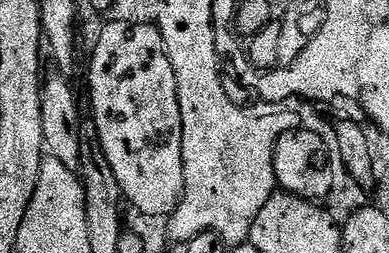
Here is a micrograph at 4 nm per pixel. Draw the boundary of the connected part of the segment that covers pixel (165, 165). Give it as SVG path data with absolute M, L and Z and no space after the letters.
M142 23L146 25L106 25L102 29L102 34L98 37L98 42L94 45L94 58L90 61L90 105L94 108L94 125L98 128L98 138L96 138L97 144L100 146L102 153L108 159L108 163L112 167L112 171L116 175L116 179L120 183L122 188L122 196L127 202L130 201L143 213L146 217L163 217L163 219L169 218L178 209L178 204L182 201L182 196L186 194L186 160L184 159L184 147L182 146L182 112L180 111L180 99L178 98L178 84L176 83L176 75L172 71L172 63L168 59L166 54L166 44L162 38L162 33L150 23Z

